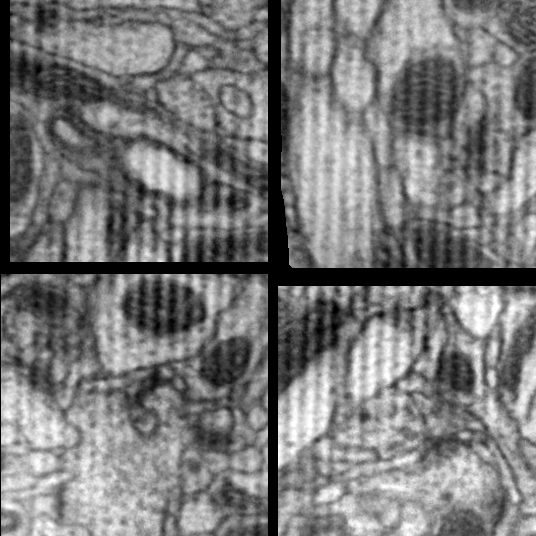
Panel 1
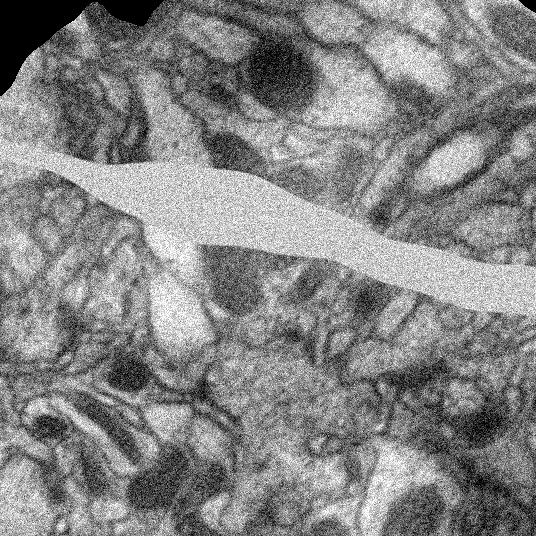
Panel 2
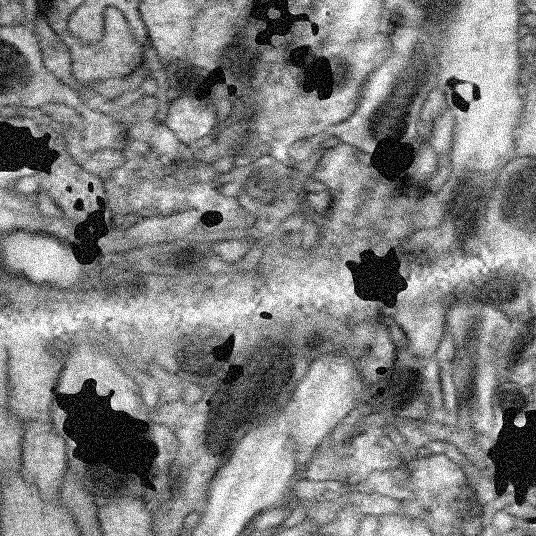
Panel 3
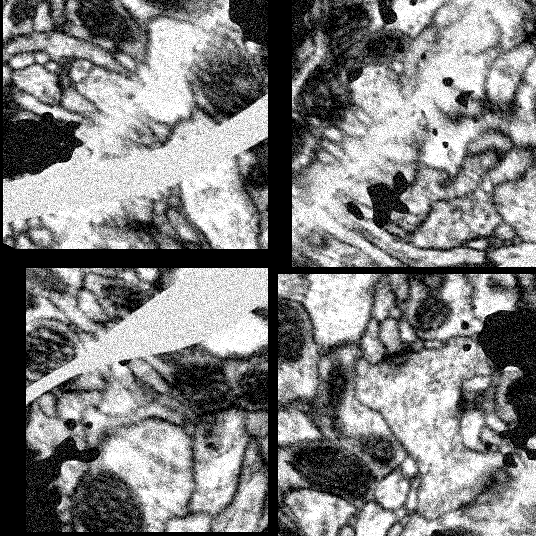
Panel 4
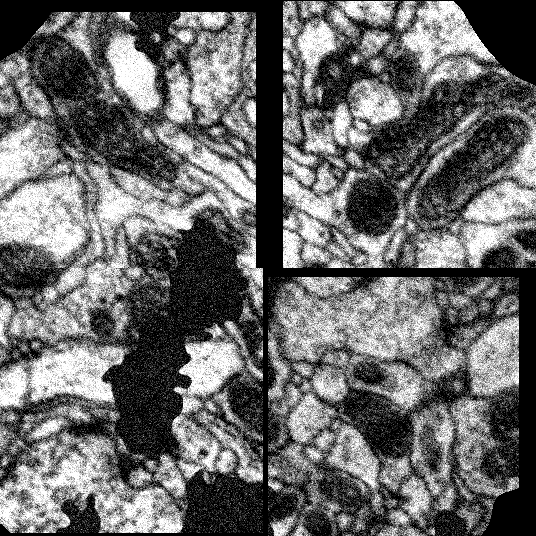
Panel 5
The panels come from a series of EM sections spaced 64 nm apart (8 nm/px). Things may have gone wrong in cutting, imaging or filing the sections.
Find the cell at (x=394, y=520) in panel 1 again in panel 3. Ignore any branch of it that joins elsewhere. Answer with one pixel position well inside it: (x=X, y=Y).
(x=366, y=533)

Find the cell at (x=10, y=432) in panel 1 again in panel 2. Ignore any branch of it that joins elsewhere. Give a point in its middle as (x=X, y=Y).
(x=400, y=305)

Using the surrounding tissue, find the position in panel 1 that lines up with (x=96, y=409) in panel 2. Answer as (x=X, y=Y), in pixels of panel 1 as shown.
(x=506, y=379)

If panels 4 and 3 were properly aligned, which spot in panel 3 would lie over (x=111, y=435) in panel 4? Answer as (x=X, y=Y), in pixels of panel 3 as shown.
(x=135, y=392)

